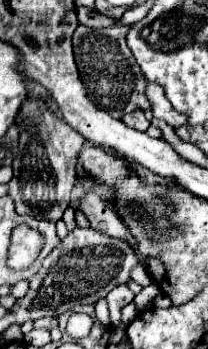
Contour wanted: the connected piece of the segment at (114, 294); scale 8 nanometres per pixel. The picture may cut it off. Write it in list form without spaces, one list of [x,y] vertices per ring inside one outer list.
[[[120,285],[116,289],[112,289],[108,295],[106,295],[106,301],[108,301],[108,307],[110,307],[110,321],[114,327],[120,325],[120,315],[122,315],[122,307],[126,307],[130,301],[134,299],[134,293],[130,291],[128,285]]]

